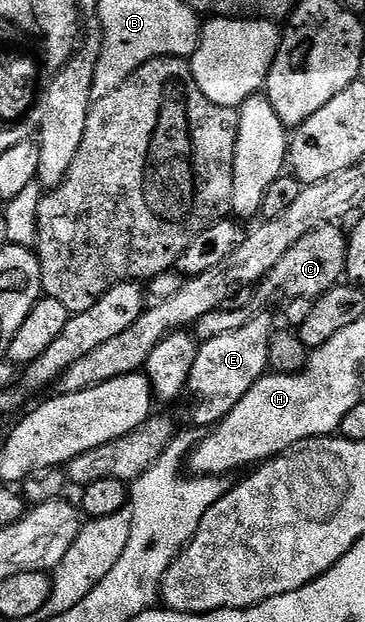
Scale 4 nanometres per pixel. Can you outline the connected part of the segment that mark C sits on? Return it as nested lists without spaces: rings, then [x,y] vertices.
[[[338,224],[318,226],[312,232],[308,232],[288,252],[284,252],[280,262],[276,264],[266,277],[262,279],[256,290],[256,298],[262,302],[270,302],[279,294],[282,300],[291,298],[318,298],[324,292],[328,292],[333,286],[343,281],[346,272],[346,247],[347,235],[342,234],[343,227]]]

